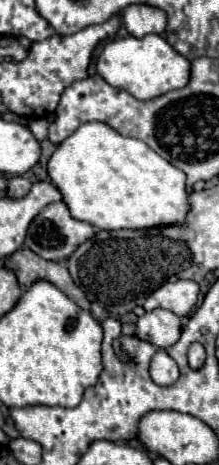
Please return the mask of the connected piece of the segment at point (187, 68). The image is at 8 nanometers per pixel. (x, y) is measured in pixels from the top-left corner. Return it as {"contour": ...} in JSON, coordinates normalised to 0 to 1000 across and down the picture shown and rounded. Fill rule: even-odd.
{"contour":[[[671,73],[653,82],[580,77],[498,86],[443,125],[443,155],[525,189],[580,194],[626,215],[689,215],[753,198],[854,185],[872,172],[872,133],[817,116],[726,73]]]}

